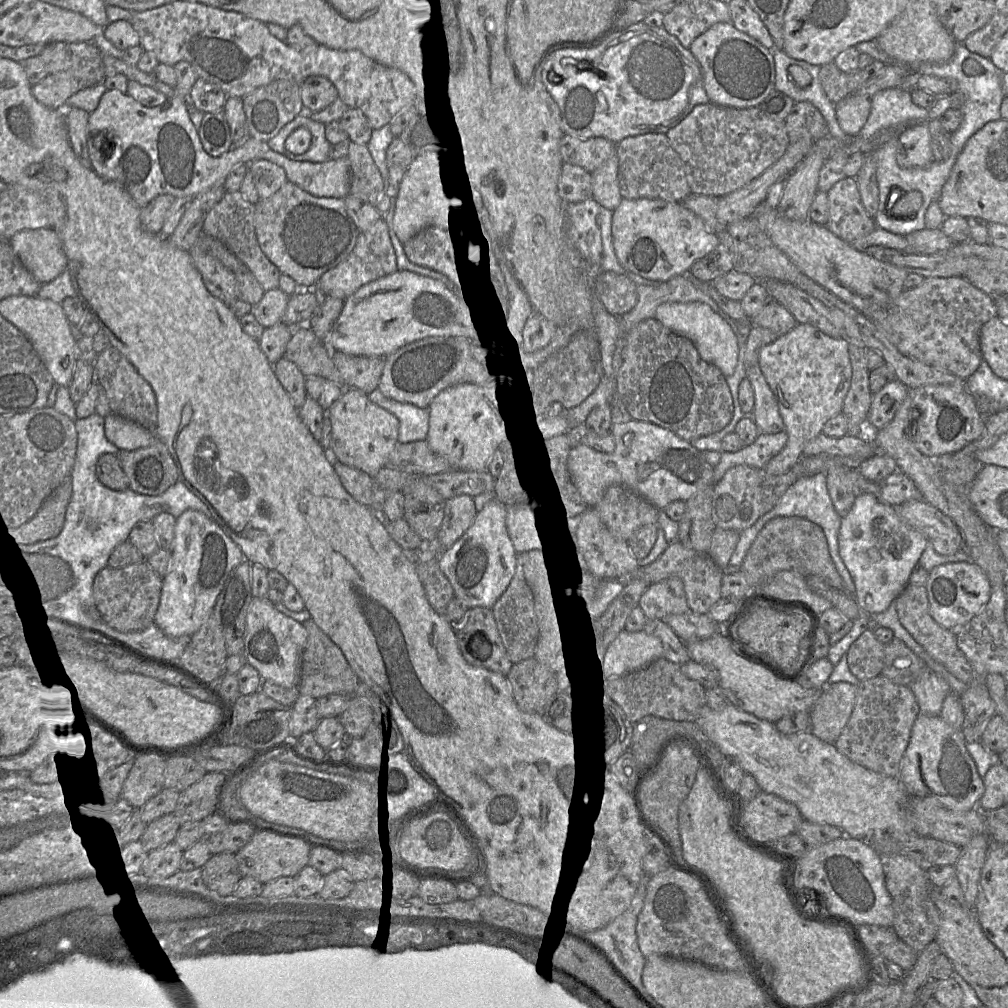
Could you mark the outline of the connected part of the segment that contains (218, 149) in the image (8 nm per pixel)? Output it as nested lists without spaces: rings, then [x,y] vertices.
[[[223,109],[205,113],[198,134],[204,150],[212,157],[219,157],[233,147],[231,131]]]

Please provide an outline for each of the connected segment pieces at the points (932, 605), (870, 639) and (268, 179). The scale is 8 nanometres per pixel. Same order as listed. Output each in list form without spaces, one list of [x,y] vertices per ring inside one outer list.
[[[953,562],[937,566],[930,571],[926,589],[931,616],[949,630],[957,630],[971,621],[989,602],[992,594],[987,575],[974,562]]]
[[[866,630],[847,651],[847,663],[850,671],[861,682],[881,675],[885,660],[885,645],[875,637],[871,630]]]
[[[264,159],[251,162],[248,165],[248,172],[253,175],[259,199],[271,197],[288,181],[282,167]]]

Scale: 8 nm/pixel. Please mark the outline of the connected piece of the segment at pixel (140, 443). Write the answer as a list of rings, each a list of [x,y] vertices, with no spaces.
[[[114,413],[104,417],[104,433],[118,450],[135,450],[155,441],[154,432]]]

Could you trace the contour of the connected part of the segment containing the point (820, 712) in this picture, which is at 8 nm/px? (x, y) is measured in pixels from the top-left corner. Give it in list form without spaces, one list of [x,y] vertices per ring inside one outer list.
[[[846,682],[827,685],[810,710],[811,733],[834,744],[848,723],[857,698],[858,686]]]

